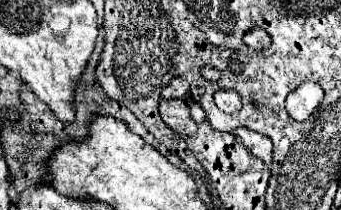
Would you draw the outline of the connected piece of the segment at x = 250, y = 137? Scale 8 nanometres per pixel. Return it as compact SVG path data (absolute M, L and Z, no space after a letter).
M236 128L234 134L242 140L242 144L244 144L256 158L260 158L262 162L266 162L266 164L270 166L270 140L268 140L266 136L258 134L258 132L252 132L252 130L248 130L248 128Z

